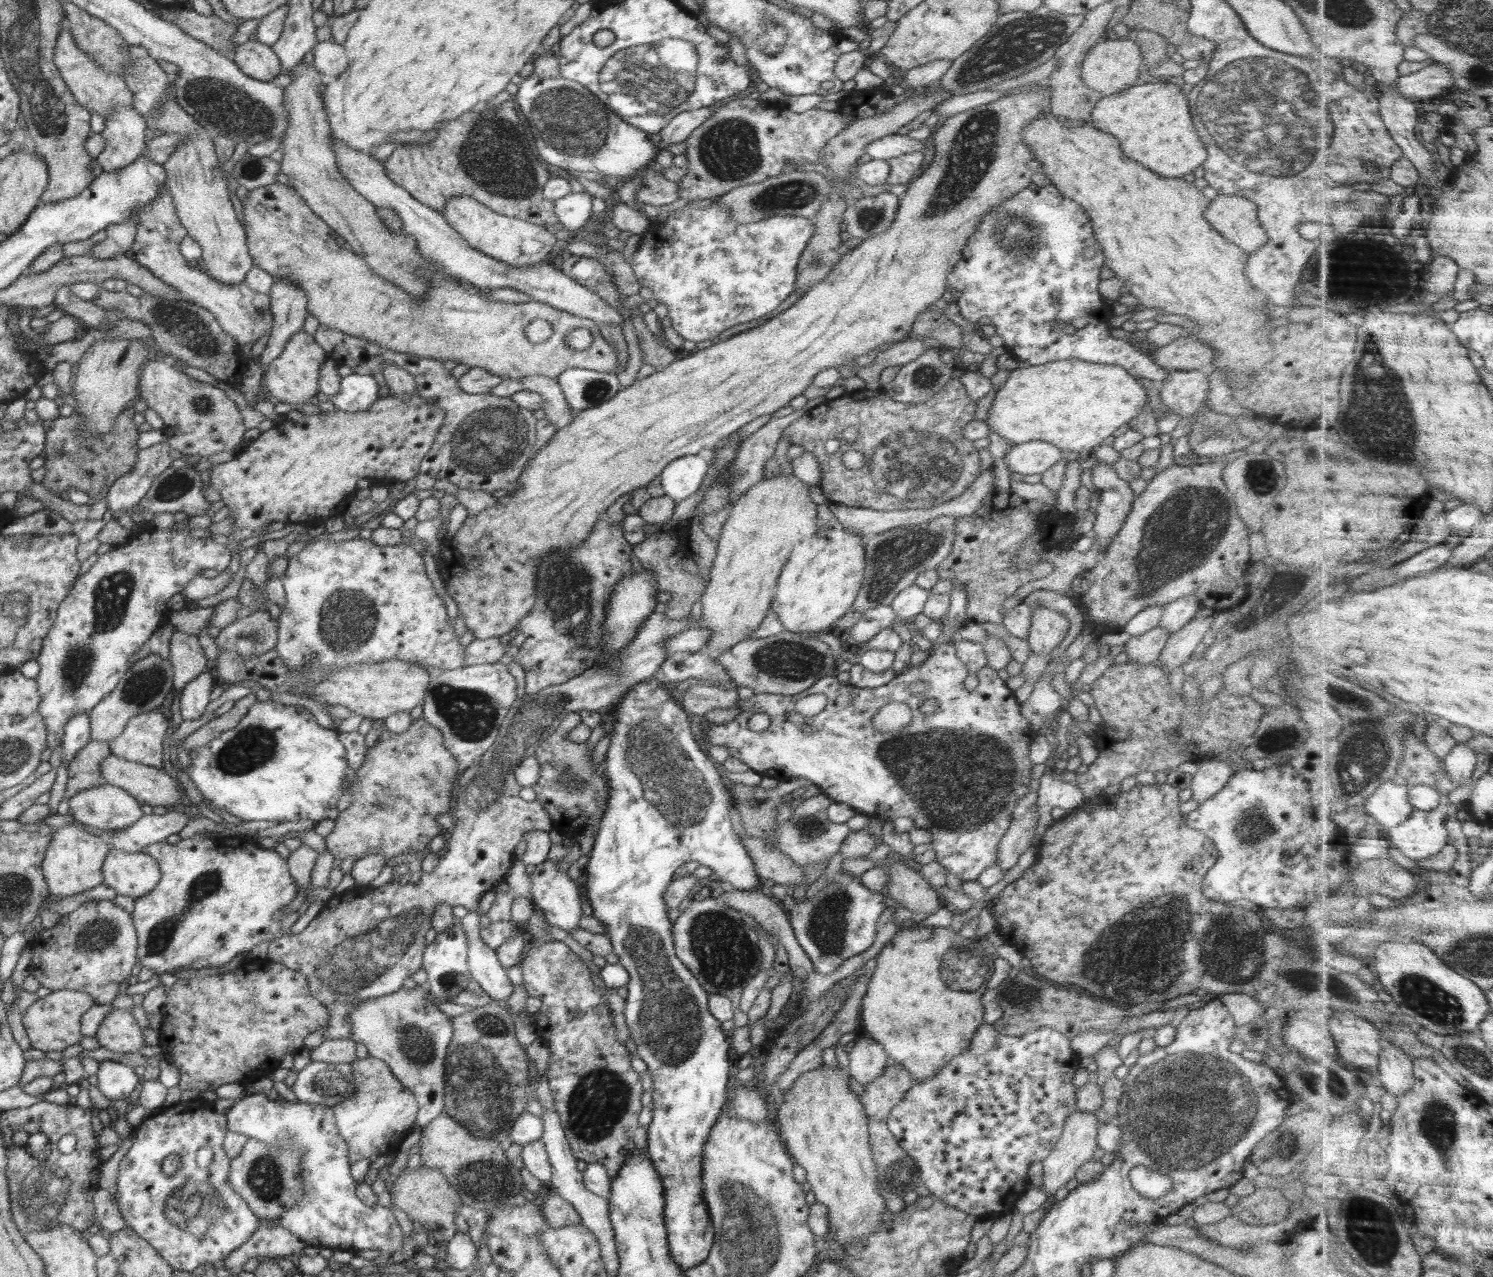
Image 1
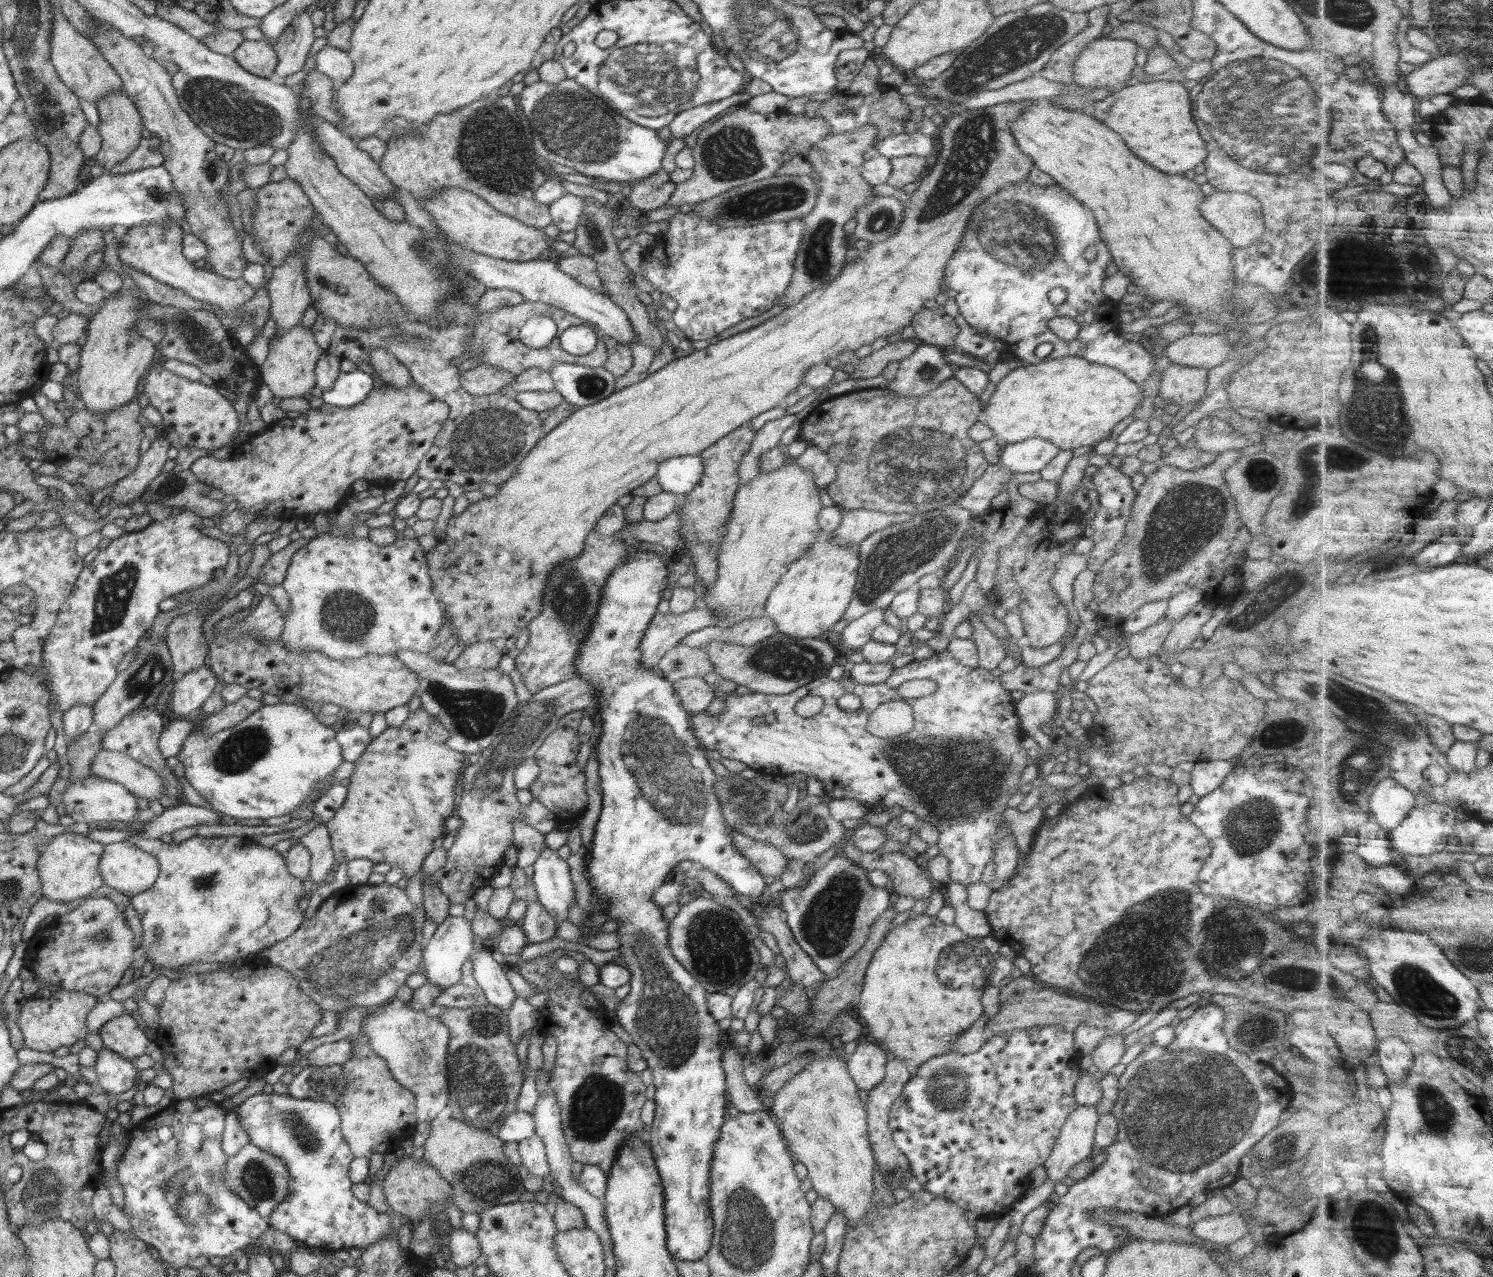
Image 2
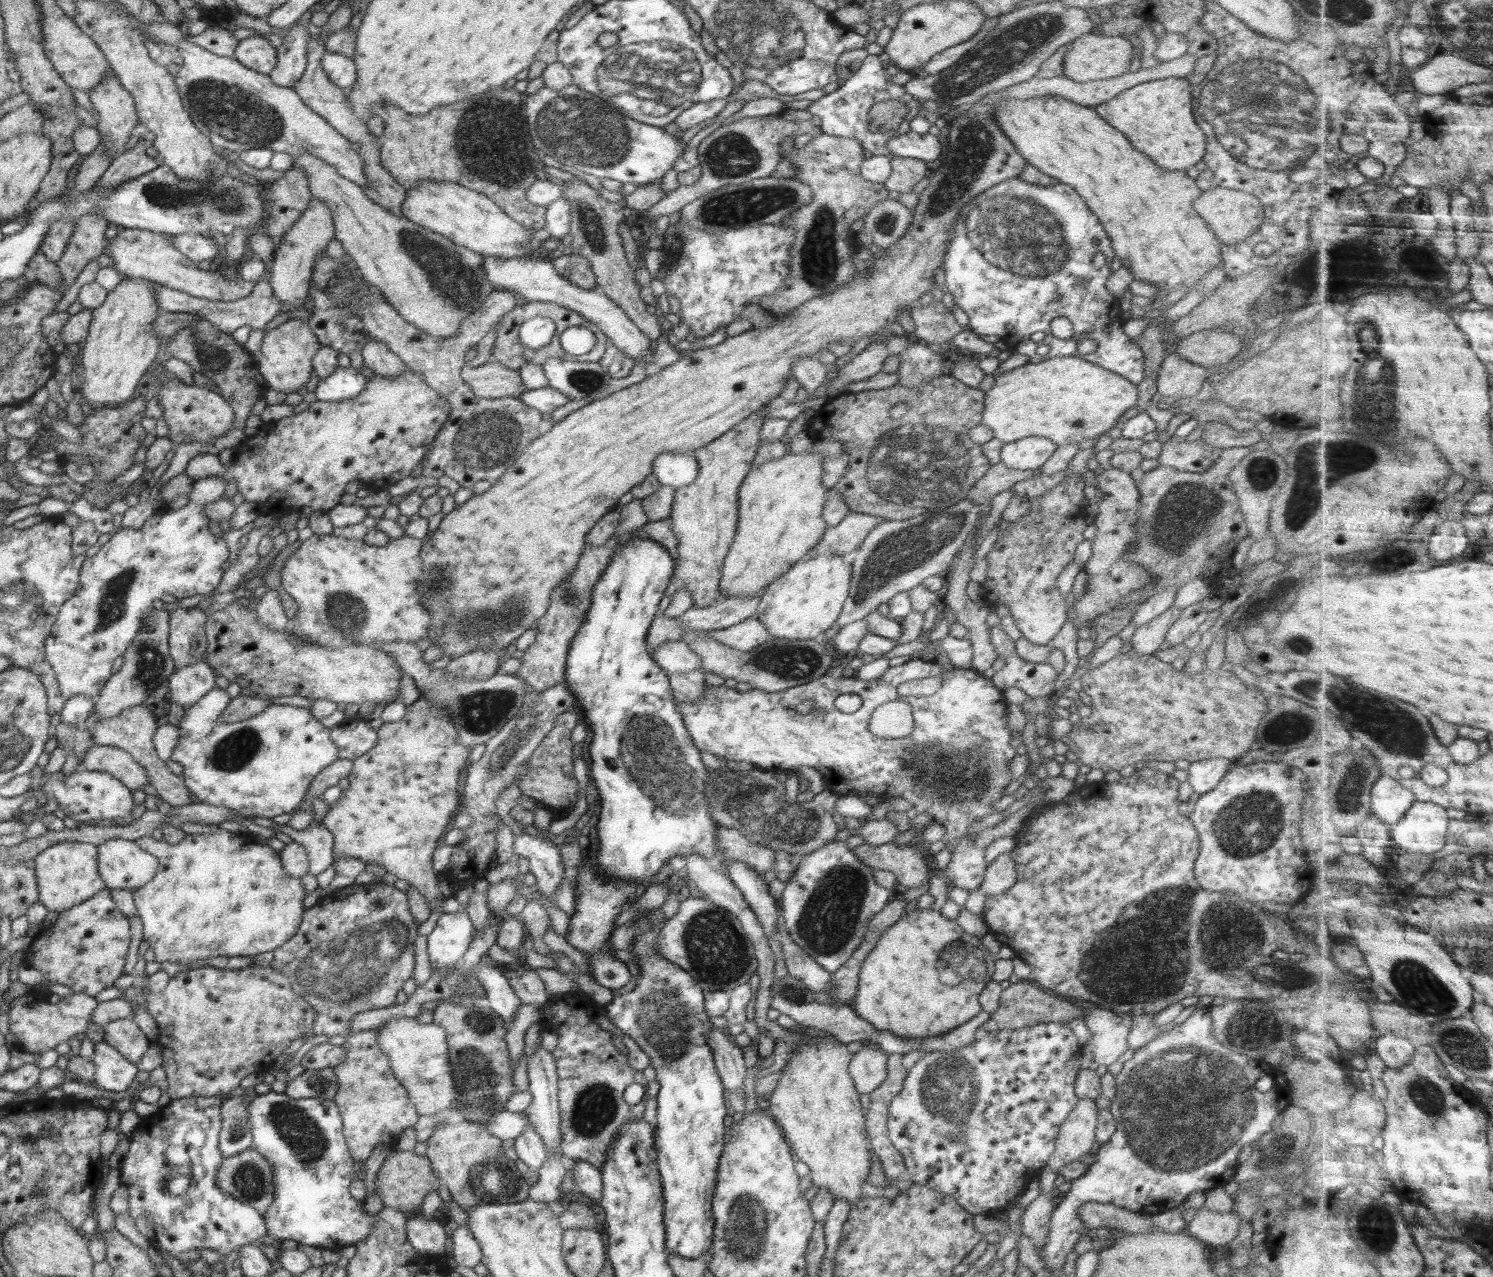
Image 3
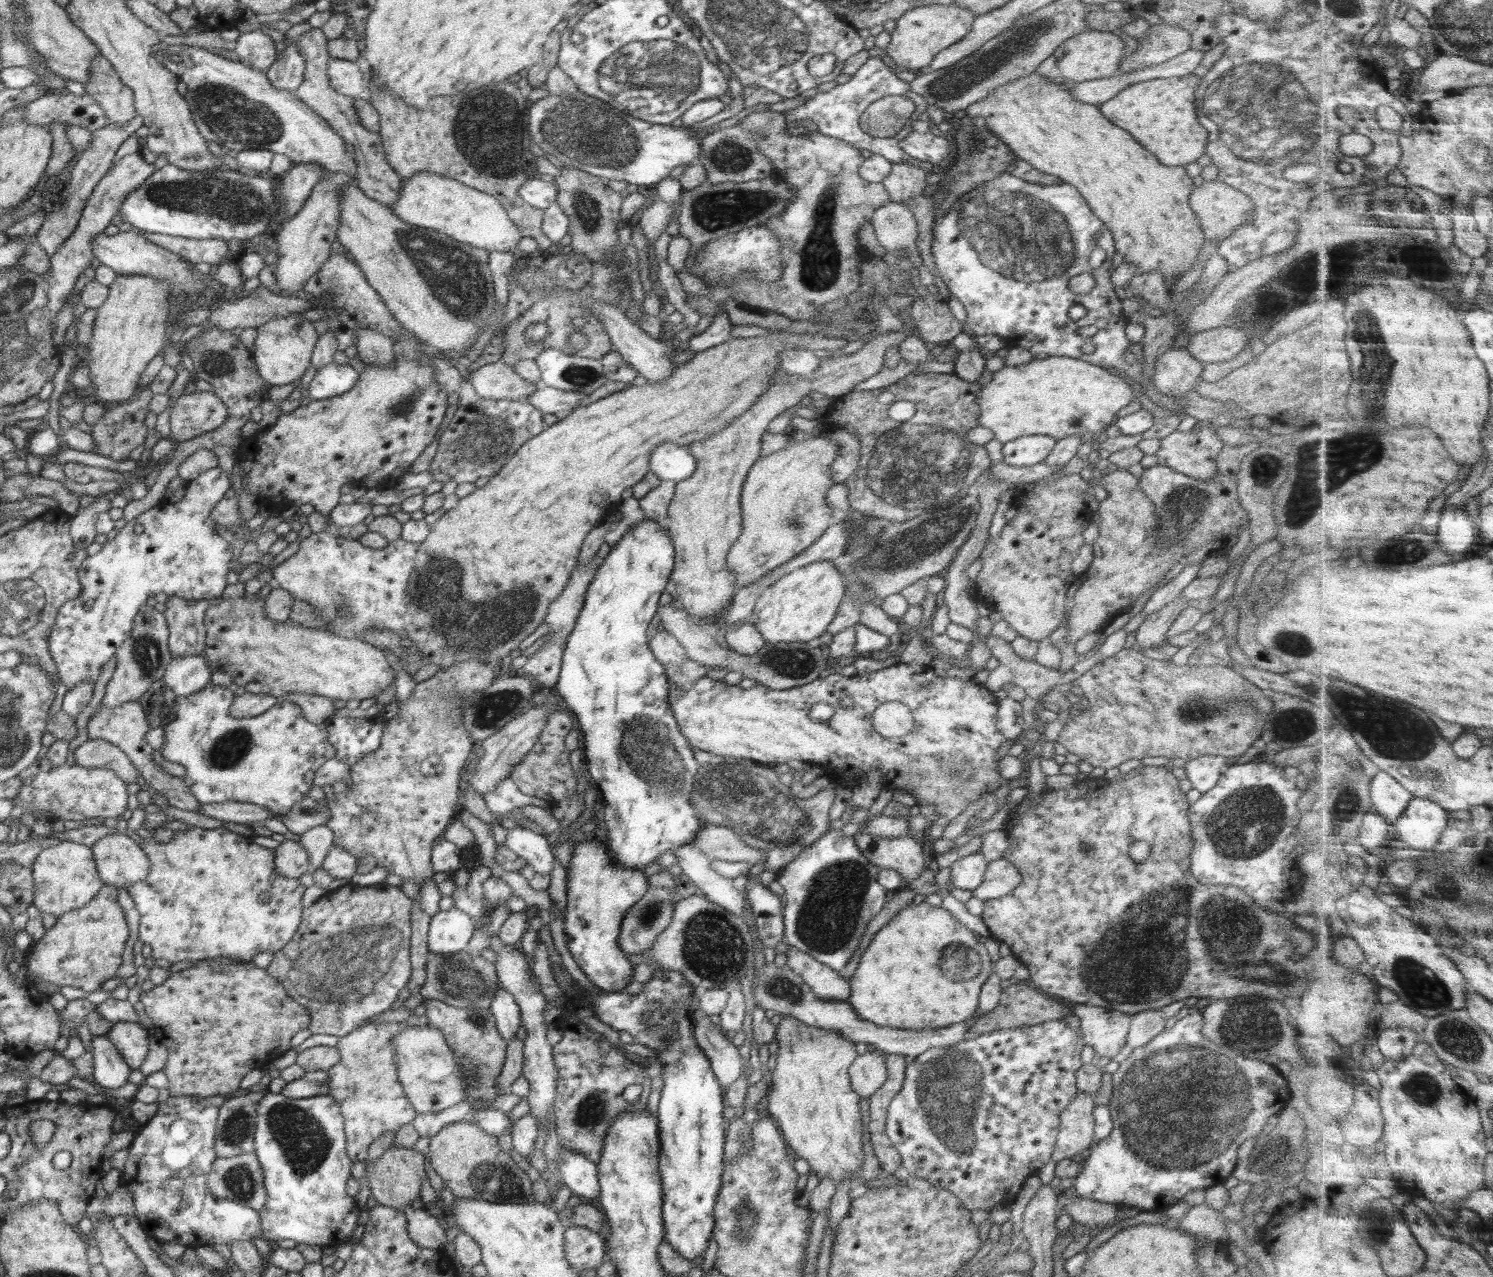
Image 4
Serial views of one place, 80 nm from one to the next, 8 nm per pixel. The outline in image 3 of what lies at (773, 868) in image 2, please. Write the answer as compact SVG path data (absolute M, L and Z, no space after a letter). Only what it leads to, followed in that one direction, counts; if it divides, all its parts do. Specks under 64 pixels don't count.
M719 826L716 836L717 848L727 860L740 860L761 873L774 868L775 851L746 840L739 830Z

